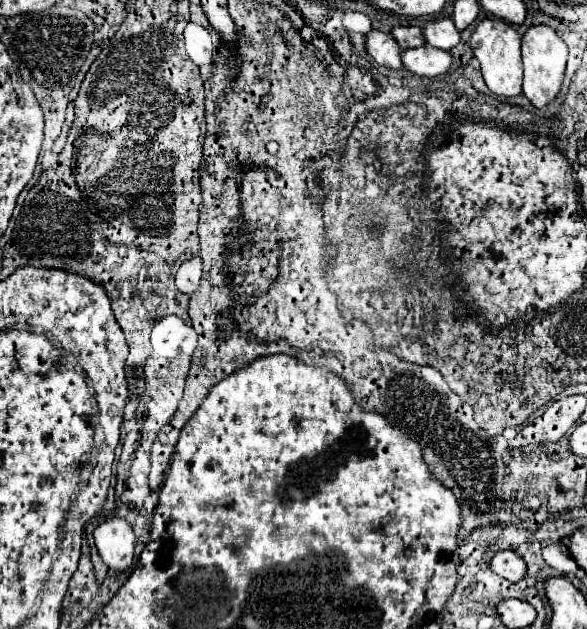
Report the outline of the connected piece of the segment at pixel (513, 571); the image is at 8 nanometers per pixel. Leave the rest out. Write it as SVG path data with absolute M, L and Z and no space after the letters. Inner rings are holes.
M497 551L497 555L491 561L491 567L497 575L511 583L521 581L527 575L527 565L523 559L515 555L515 551Z

